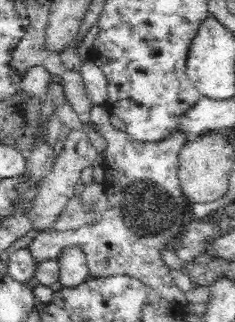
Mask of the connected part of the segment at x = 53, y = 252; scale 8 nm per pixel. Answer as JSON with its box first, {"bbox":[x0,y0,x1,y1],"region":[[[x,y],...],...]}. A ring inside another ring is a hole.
{"bbox":[29,104,189,304],"region":[[[102,104],[92,107],[90,120],[106,139],[102,163],[105,177],[103,185],[108,198],[108,208],[92,224],[76,230],[40,230],[29,244],[34,262],[58,259],[64,248],[77,246],[87,258],[92,277],[126,275],[141,280],[159,292],[169,303],[187,304],[184,291],[178,289],[170,276],[170,268],[160,257],[160,250],[171,247],[188,219],[189,203],[182,194],[177,172],[179,152],[188,137],[176,131],[164,140],[143,143],[134,140],[124,130],[110,123],[111,112]]]}

